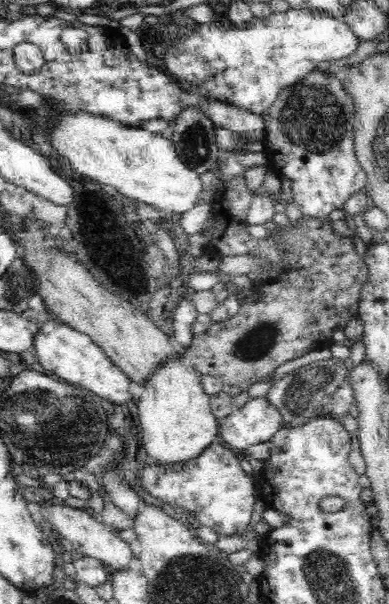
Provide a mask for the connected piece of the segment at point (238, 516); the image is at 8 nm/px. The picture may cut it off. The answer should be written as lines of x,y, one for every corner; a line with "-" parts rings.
219,440
209,444
207,450
181,466
145,467
141,486
147,494
159,498
173,507
185,508
195,515
200,525
212,528
219,535
233,535
247,529
253,518
256,481
241,470
239,456
233,454

